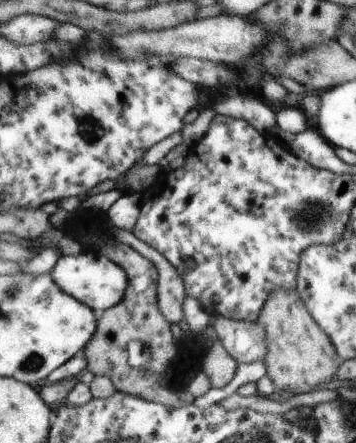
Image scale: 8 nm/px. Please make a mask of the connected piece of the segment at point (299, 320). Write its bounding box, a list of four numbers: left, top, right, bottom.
[256,287,338,394]

